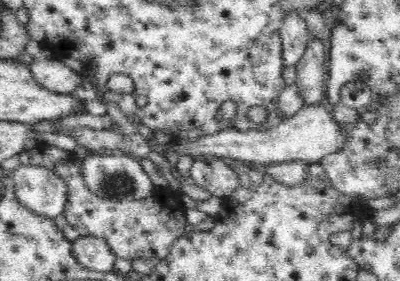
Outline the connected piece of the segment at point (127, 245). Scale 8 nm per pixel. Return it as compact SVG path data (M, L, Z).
M39 141L35 148L19 153L19 160L23 165L33 164L51 170L64 182L67 195L63 209L65 220L79 230L81 237L103 239L113 256L130 261L134 258L164 259L173 241L185 233L187 217L186 208L181 201L182 193L170 186L153 186L153 190L145 198L119 202L99 198L85 186L80 161L73 152L66 152Z

